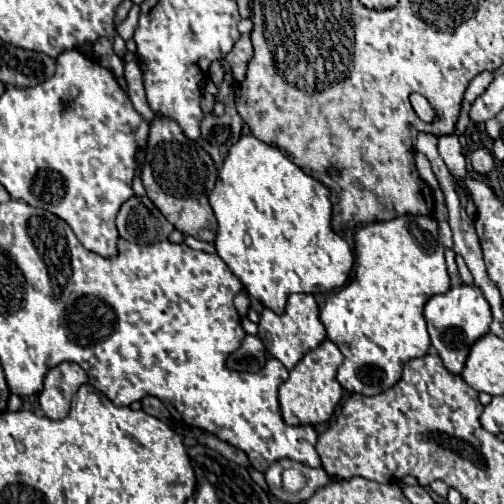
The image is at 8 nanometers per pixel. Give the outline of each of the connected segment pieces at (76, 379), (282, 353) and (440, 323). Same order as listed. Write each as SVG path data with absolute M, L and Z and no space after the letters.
M63 362L45 374L45 386L39 394L41 410L51 420L61 420L69 414L69 404L81 384L87 382L87 374L79 364Z
M291 294L283 314L275 314L273 310L265 308L259 320L259 334L257 334L267 352L275 356L287 370L291 370L309 350L317 348L325 340L325 326L319 320L319 308L313 294Z
M459 284L445 294L431 296L429 302L425 304L425 322L427 322L429 336L431 336L431 344L437 350L439 358L443 360L443 366L455 374L463 372L467 352L475 344L475 340L479 340L481 336L489 332L491 320L493 320L491 308L477 286Z

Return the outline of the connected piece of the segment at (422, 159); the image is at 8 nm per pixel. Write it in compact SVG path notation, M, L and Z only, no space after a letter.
M417 152L417 156L415 156L415 164L417 164L419 176L421 176L421 178L435 190L435 188L439 186L439 182L435 180L435 174L433 174L433 170L431 170L431 164L429 164L427 156L423 156L421 152Z

